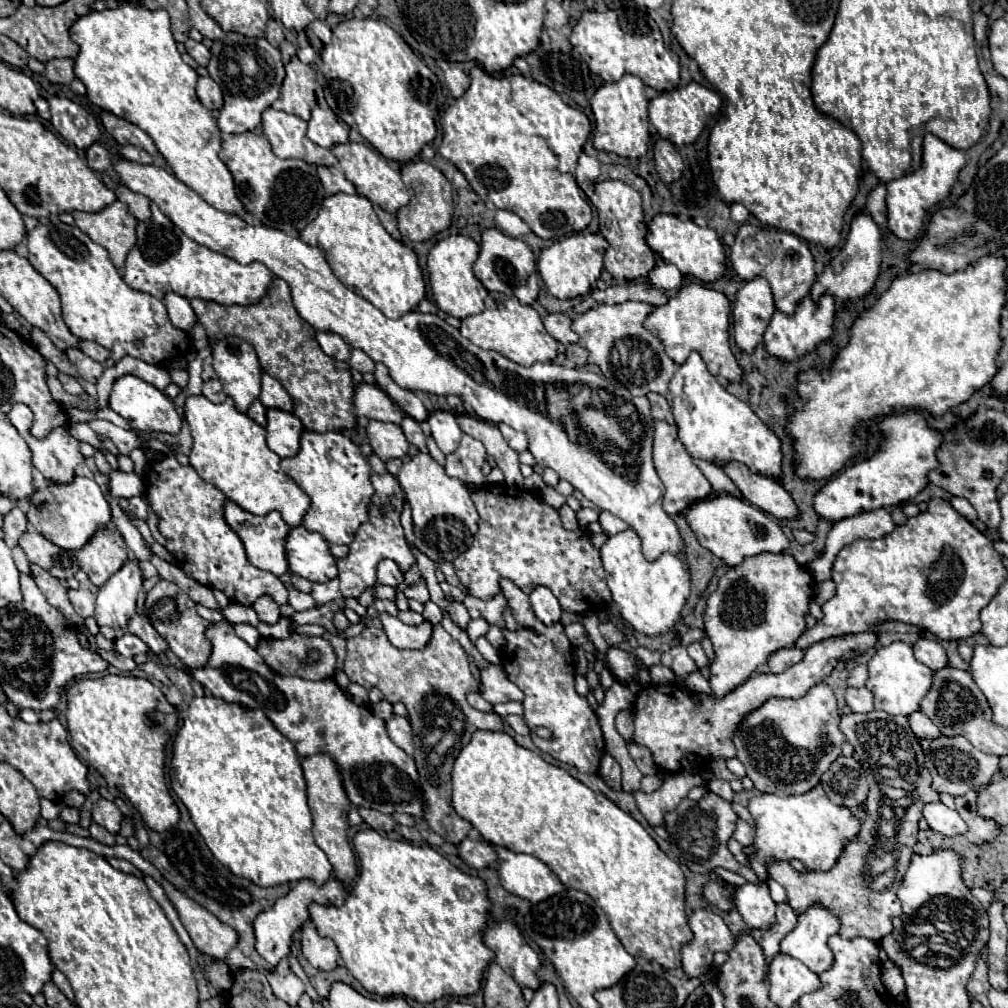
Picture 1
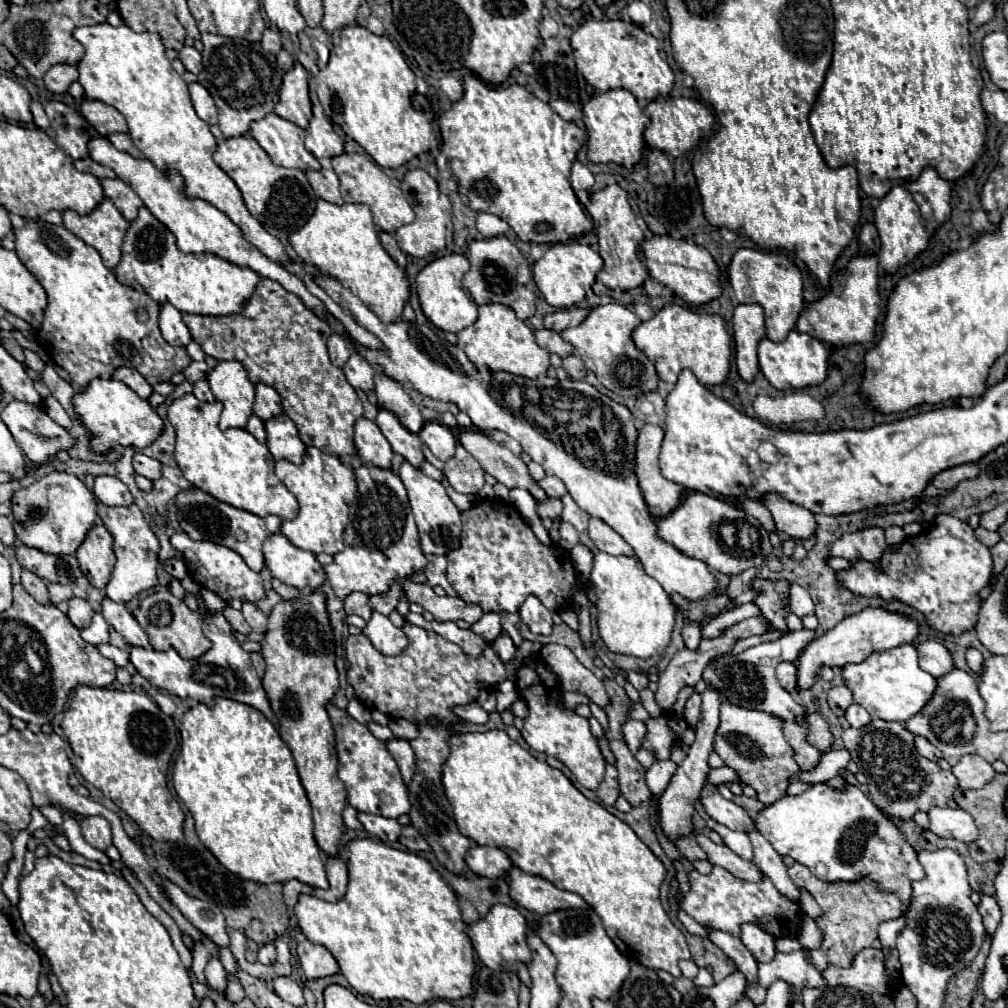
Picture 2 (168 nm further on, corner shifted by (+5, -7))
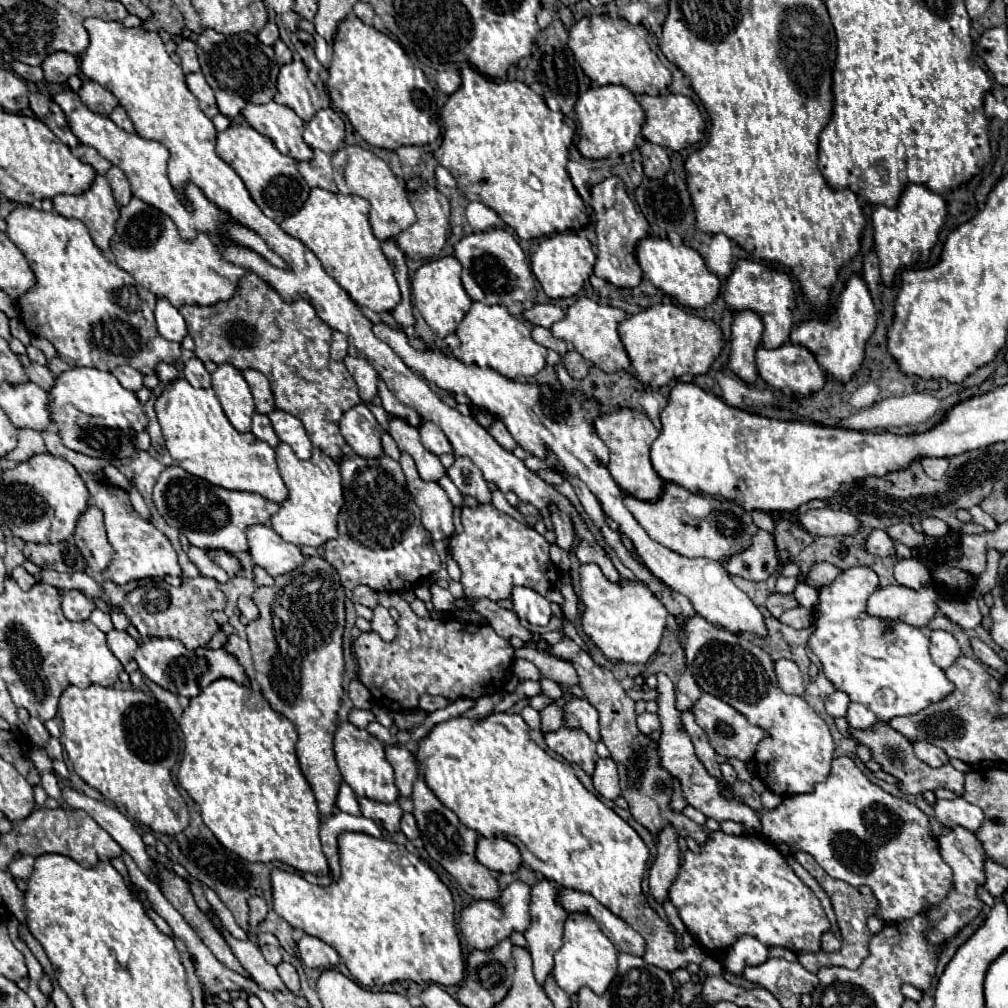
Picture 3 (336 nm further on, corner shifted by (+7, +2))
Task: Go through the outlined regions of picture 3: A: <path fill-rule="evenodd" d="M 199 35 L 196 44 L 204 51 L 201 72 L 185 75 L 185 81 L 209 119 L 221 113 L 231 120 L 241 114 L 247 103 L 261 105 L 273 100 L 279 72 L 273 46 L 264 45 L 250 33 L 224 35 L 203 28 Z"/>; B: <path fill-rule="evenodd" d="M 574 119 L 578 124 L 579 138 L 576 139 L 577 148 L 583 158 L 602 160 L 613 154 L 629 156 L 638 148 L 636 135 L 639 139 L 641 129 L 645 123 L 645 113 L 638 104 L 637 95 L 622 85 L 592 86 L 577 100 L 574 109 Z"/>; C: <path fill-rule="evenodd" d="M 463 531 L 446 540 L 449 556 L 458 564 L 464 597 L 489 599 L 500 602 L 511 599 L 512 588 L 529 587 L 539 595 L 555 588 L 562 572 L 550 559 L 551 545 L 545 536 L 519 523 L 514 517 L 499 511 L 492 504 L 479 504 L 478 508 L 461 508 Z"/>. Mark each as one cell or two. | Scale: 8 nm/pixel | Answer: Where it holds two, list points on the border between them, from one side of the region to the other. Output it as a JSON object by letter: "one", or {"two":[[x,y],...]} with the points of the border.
{"A":{"two":[[201,72],[214,93],[217,109],[220,112]]},"B":"one","C":"one"}

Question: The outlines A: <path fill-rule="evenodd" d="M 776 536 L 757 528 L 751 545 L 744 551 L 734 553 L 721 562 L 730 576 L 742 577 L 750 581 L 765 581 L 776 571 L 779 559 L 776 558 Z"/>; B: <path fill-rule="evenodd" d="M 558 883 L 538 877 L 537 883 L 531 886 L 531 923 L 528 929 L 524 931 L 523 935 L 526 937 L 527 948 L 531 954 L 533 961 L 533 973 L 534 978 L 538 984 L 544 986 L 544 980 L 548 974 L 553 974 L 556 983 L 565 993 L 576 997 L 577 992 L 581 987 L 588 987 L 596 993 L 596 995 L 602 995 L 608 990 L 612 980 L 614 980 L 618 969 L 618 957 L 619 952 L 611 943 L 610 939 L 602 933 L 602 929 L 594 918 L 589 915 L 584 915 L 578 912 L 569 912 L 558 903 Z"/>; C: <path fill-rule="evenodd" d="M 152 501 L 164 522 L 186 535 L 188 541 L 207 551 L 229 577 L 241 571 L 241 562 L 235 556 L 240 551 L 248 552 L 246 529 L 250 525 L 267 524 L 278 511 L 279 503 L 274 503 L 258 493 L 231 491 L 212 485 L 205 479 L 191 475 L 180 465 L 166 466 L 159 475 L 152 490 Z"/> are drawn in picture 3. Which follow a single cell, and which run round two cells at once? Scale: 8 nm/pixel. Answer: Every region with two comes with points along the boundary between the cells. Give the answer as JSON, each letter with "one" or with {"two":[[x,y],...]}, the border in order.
{"A":"one","B":{"two":[[569,912],[562,925],[562,944],[552,957],[554,964],[551,973]]},"C":{"two":[[207,552],[209,550],[222,549],[234,555]]}}

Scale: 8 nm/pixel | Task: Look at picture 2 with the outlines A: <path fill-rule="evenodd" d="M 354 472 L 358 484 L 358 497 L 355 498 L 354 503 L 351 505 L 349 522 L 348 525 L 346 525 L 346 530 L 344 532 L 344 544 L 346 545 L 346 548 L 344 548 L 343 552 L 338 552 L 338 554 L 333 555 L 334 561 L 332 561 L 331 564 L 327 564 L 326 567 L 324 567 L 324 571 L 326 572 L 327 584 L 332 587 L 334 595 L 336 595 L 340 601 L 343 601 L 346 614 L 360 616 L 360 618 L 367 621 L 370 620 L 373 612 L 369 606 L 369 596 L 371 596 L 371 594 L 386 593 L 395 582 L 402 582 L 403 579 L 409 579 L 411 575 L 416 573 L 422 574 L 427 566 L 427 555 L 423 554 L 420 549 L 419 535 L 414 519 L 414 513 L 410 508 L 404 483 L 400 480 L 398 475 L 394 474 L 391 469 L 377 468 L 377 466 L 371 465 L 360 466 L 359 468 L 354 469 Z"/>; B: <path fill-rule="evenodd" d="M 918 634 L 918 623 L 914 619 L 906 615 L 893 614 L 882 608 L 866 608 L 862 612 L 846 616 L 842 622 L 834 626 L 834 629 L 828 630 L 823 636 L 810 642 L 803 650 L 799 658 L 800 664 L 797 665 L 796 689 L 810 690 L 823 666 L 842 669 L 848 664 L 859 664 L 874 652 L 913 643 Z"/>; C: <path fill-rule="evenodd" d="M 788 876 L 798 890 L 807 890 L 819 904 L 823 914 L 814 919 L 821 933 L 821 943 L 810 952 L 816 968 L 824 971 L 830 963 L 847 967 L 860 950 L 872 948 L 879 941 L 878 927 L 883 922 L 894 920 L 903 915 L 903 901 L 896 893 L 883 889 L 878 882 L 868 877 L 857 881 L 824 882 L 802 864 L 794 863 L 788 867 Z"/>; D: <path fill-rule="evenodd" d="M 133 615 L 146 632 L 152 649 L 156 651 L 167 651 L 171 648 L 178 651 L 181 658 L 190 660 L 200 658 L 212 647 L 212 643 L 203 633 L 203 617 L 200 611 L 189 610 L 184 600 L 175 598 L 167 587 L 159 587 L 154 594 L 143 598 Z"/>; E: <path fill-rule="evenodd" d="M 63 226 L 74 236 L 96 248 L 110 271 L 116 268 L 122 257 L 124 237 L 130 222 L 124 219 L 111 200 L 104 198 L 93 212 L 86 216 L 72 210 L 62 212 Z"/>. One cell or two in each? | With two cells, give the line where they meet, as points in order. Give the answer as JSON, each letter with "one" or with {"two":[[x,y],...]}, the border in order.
{"A":{"two":[[368,597],[362,591],[354,591],[343,601]]},"B":"one","C":"one","D":"one","E":"one"}

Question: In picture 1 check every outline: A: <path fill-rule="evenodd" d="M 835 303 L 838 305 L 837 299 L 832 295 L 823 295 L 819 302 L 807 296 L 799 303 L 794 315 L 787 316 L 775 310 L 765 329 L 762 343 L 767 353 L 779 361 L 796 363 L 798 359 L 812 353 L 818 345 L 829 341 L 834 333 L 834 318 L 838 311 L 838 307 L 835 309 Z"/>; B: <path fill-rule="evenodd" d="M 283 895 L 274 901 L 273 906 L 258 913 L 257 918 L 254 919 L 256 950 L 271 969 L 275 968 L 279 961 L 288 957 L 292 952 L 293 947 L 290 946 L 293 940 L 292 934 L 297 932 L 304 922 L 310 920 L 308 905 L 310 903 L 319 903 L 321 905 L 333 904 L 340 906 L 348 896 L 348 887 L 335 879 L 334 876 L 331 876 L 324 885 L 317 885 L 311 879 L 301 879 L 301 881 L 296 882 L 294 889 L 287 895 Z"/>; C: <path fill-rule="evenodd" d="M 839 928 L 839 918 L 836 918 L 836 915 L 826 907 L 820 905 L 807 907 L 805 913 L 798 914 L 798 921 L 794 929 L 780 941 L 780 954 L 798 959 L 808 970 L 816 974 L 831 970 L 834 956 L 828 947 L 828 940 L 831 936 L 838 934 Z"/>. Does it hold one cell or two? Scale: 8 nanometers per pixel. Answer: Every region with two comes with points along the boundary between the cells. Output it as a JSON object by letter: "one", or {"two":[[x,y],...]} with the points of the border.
{"A":"one","B":"one","C":"one"}

